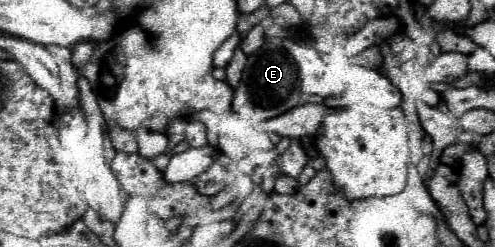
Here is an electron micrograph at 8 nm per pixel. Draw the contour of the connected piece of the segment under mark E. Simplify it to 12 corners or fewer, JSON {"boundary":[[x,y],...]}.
{"boundary":[[278,41],[248,55],[232,109],[266,121],[300,103]]}

